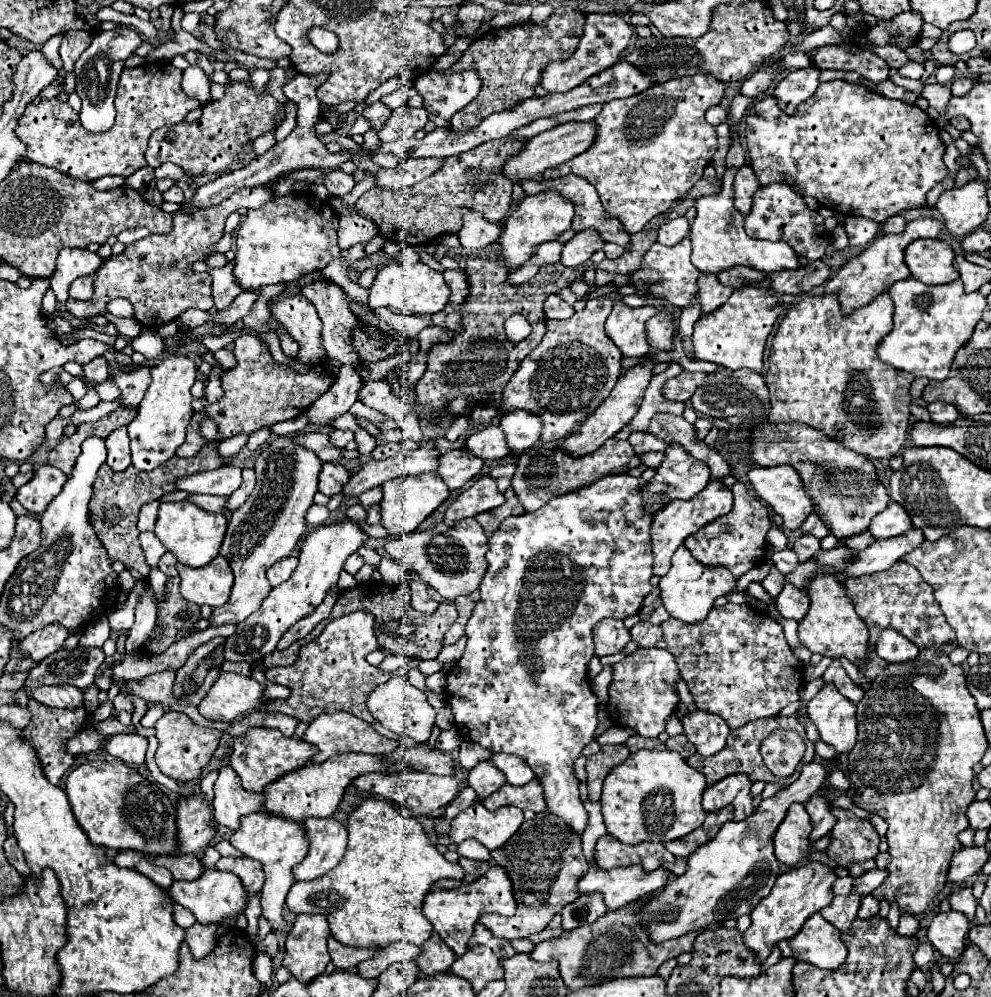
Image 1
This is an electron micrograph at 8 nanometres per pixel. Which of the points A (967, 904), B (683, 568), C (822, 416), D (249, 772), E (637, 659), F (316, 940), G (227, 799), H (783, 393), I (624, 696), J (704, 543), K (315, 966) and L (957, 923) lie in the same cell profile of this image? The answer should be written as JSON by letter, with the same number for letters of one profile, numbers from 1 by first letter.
{"A":1,"B":2,"C":3,"D":4,"E":5,"F":6,"G":7,"H":3,"I":5,"J":8,"K":6,"L":9}

